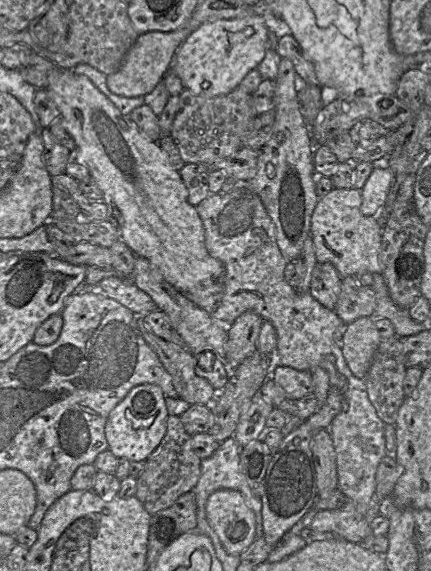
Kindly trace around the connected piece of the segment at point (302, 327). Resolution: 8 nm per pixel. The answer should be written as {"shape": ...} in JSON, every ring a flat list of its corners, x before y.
{"shape":[[247,184,239,185,226,194,209,194,196,206,196,210,204,227,207,250,212,257,223,263,225,272,221,282,203,285,200,290,192,290,184,295,196,306,208,312,210,317,226,331,244,312,250,311,258,314,264,321,269,321,276,330,277,346,274,365,277,363,299,371,323,368,328,373,330,387,338,390,342,395,343,408,333,419,329,432,336,452,337,489,344,494,346,500,344,505,338,509,318,511,309,528,318,533,331,532,349,542,360,544,372,534,369,503,376,489,377,467,382,458,387,455,386,424,378,417,368,397,365,379,359,379,353,375,343,356,342,347,335,341,334,333,341,331,343,334,346,325,335,310,324,307,309,292,300,293,285,280,284,271,287,261,276,242,275,225,260,197]]}

